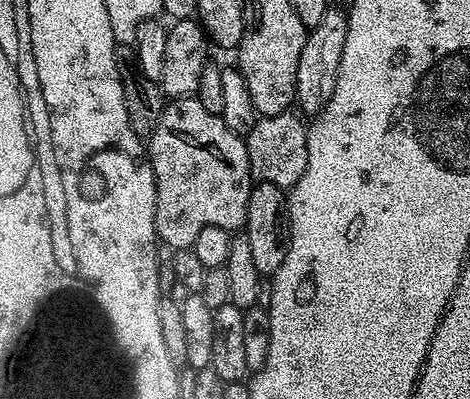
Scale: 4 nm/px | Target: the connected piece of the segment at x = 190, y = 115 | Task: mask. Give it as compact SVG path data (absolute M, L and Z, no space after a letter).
M197 97L169 100L163 106L158 124L164 125L164 129L168 129L168 131L176 129L176 131L192 133L194 137L210 137L206 143L218 145L218 181L214 179L210 183L212 187L204 189L204 191L184 191L184 193L172 195L172 189L168 187L168 179L166 179L168 175L160 173L160 171L164 171L164 163L158 159L158 153L160 153L158 137L156 137L156 141L148 141L148 153L156 153L149 157L156 181L154 220L159 240L165 246L167 243L170 249L190 249L193 248L200 229L208 229L208 225L220 225L220 229L231 233L245 228L248 197L252 186L245 138L232 133L232 129L228 129L228 125L224 125L221 115L208 113L208 109L204 109L204 105L200 105Z

